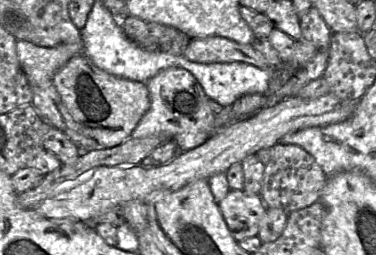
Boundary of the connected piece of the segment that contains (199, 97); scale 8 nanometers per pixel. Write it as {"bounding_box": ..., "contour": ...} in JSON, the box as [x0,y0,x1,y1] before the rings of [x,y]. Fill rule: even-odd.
{"bounding_box":[132,67,215,152],"contour":[[[171,67],[159,72],[145,84],[151,105],[133,130],[132,138],[167,137],[178,145],[180,151],[185,152],[202,145],[215,133],[209,98],[189,71]]]}

